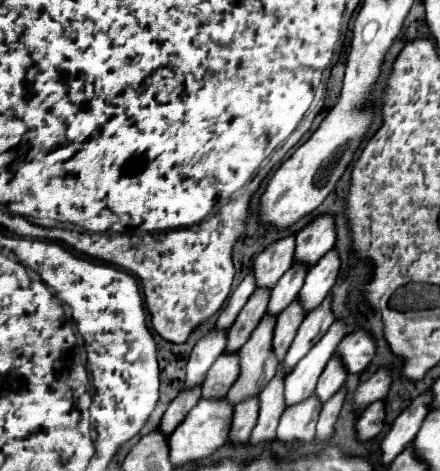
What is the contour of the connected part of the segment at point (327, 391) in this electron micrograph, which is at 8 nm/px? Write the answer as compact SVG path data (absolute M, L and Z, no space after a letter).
M333 358L333 360L325 366L325 370L323 370L323 374L321 374L319 382L317 382L317 388L315 388L315 394L317 394L319 402L325 404L325 402L343 386L345 378L347 378L347 372L345 372L343 366Z

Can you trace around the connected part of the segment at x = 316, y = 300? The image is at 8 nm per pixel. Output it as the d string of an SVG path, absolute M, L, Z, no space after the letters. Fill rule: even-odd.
M335 250L327 252L305 276L305 284L299 292L299 302L305 312L315 310L325 296L329 294L331 286L335 284L337 272L339 272L339 256Z

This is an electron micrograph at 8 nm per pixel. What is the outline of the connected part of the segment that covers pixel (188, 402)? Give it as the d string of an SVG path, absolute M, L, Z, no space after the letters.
M195 388L195 390L183 390L173 402L171 406L167 408L167 412L163 414L163 420L161 420L161 426L159 426L159 432L169 438L171 436L171 430L175 430L187 416L187 412L199 402L201 398L201 390Z

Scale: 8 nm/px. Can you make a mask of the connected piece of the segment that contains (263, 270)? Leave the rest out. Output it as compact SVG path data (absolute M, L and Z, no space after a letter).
M289 236L289 238L277 240L263 254L259 254L253 262L255 286L271 290L279 282L279 278L291 268L293 252L295 252L295 240L293 236Z

